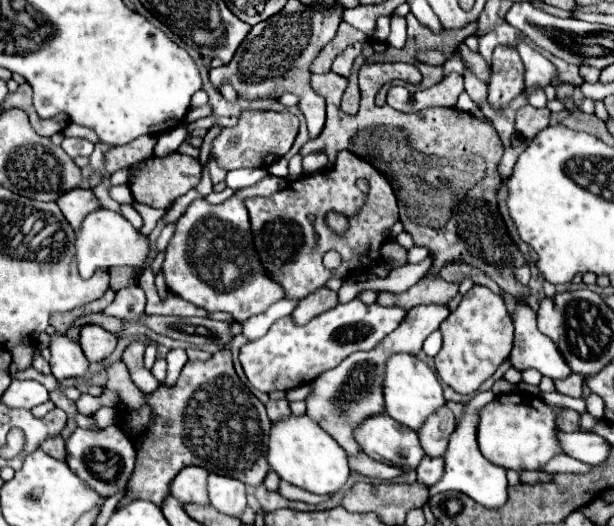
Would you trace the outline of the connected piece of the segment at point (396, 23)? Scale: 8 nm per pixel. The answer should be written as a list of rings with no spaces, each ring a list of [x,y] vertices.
[[[392,16],[392,30],[388,36],[388,44],[394,48],[404,48],[406,44],[406,18],[402,16]]]

